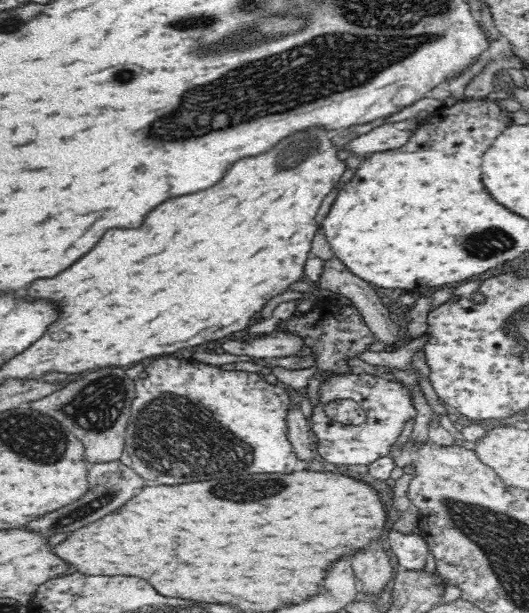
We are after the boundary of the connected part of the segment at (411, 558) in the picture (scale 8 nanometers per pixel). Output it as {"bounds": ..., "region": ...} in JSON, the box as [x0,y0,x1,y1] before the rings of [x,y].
{"bounds":[389,531,429,571],"region":[[[397,531],[389,533],[393,555],[401,570],[421,571],[425,567],[429,553],[428,543],[421,534],[403,535]]]}

